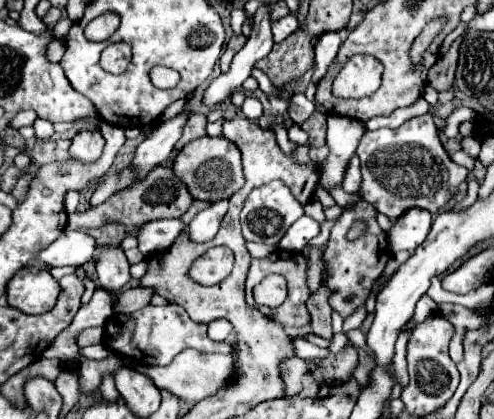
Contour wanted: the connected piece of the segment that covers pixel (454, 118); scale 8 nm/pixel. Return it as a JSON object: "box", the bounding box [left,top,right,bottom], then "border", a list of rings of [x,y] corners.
{"box":[443,107,475,139],"border":[[[459,107],[459,109],[455,109],[455,111],[447,117],[447,123],[445,123],[443,133],[445,133],[449,139],[457,137],[457,135],[459,135],[459,125],[461,125],[463,121],[473,119],[473,117],[475,117],[475,111],[473,111],[471,107]]]}

